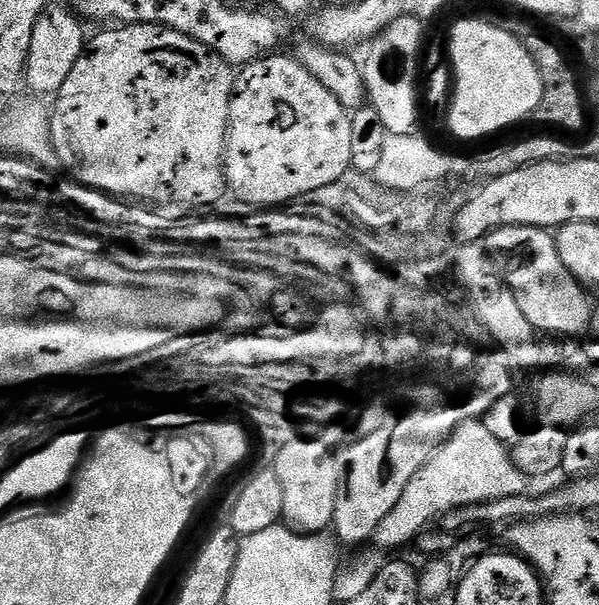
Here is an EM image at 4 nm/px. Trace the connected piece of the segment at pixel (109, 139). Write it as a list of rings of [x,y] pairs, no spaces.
[[[122,23],[122,24],[119,24],[119,25],[118,25],[118,26],[117,26],[117,27],[106,27],[106,28],[103,28],[103,29],[106,29],[106,30],[104,30],[104,31],[103,31],[103,33],[98,33],[98,34],[96,34],[96,35],[95,35],[95,37],[94,37],[94,34],[93,34],[93,36],[91,36],[91,37],[90,37],[90,38],[89,38],[89,41],[88,41],[88,48],[87,48],[87,49],[86,49],[86,50],[85,50],[85,52],[83,52],[83,54],[82,54],[82,58],[81,58],[81,59],[80,59],[80,60],[79,60],[79,61],[78,61],[78,62],[77,62],[77,63],[76,63],[76,67],[72,67],[72,71],[71,71],[71,72],[70,72],[70,73],[69,73],[69,75],[68,75],[68,79],[64,79],[64,87],[60,87],[60,91],[59,91],[59,92],[58,92],[58,94],[56,94],[56,96],[55,96],[55,97],[54,97],[54,98],[53,98],[53,101],[54,101],[54,114],[52,114],[52,115],[51,115],[51,117],[48,117],[48,132],[49,132],[49,135],[50,135],[50,143],[51,143],[51,145],[53,145],[53,147],[54,147],[54,156],[55,156],[55,158],[56,158],[56,161],[57,161],[57,164],[59,164],[59,163],[60,163],[60,164],[62,164],[62,165],[63,165],[63,167],[64,167],[64,168],[66,168],[66,169],[67,169],[67,171],[68,171],[68,172],[70,172],[70,173],[71,173],[71,174],[70,174],[70,173],[67,173],[67,174],[69,174],[69,176],[70,176],[70,177],[71,177],[71,178],[73,178],[73,180],[74,180],[74,181],[75,181],[75,182],[77,182],[77,183],[78,183],[78,184],[80,184],[80,185],[82,185],[82,186],[86,186],[86,187],[87,187],[87,188],[89,188],[89,189],[95,189],[95,190],[97,190],[97,191],[98,191],[98,192],[99,192],[99,193],[104,193],[104,194],[109,194],[109,195],[113,195],[113,196],[114,196],[114,197],[115,197],[115,198],[119,198],[119,199],[133,199],[133,200],[134,200],[134,201],[135,201],[135,202],[138,202],[138,203],[152,203],[152,202],[148,202],[148,201],[155,201],[155,203],[156,203],[156,204],[154,204],[154,205],[155,205],[155,206],[158,206],[158,207],[164,207],[164,206],[160,206],[160,205],[214,205],[214,204],[216,204],[216,203],[217,203],[217,201],[218,201],[218,200],[220,200],[220,199],[221,199],[221,197],[222,197],[222,196],[224,196],[224,195],[225,195],[225,196],[227,196],[227,193],[228,193],[228,190],[227,190],[227,187],[226,187],[226,133],[227,133],[227,132],[228,132],[228,130],[230,130],[230,101],[231,101],[231,99],[232,99],[232,98],[233,98],[233,97],[234,97],[234,82],[235,82],[235,80],[236,80],[236,73],[235,73],[235,70],[234,70],[234,69],[233,69],[233,68],[231,68],[231,66],[229,66],[229,65],[227,65],[227,64],[226,64],[226,60],[225,60],[225,59],[224,59],[224,58],[222,58],[222,57],[218,57],[218,56],[216,56],[216,55],[215,55],[215,54],[214,54],[214,52],[213,52],[213,51],[211,51],[211,50],[210,50],[210,49],[209,49],[209,48],[208,48],[208,47],[204,47],[204,46],[203,46],[203,45],[201,45],[201,44],[200,44],[200,42],[198,42],[198,41],[197,41],[197,40],[196,40],[196,39],[192,39],[192,38],[191,38],[191,37],[189,37],[189,36],[188,36],[188,35],[184,35],[184,34],[183,34],[183,33],[181,33],[181,32],[180,32],[180,31],[176,31],[176,30],[175,30],[175,29],[168,29],[168,28],[166,28],[166,26],[164,26],[164,25],[127,25],[127,24],[125,24],[125,23]]]

